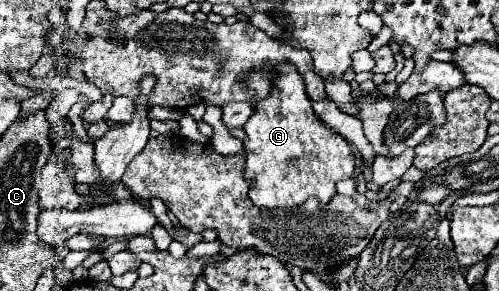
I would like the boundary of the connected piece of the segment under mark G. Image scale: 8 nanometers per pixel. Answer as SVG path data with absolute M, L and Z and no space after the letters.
M277 65L273 75L273 87L267 99L255 101L255 113L249 117L249 121L243 125L245 139L243 139L243 151L245 151L245 177L255 181L253 189L249 191L249 197L253 205L257 207L295 207L301 205L307 197L317 197L321 205L329 203L329 199L335 195L335 183L339 179L349 179L355 173L355 153L351 145L333 129L325 127L323 121L313 113L311 101L305 93L305 85L301 75L297 73L295 65Z

